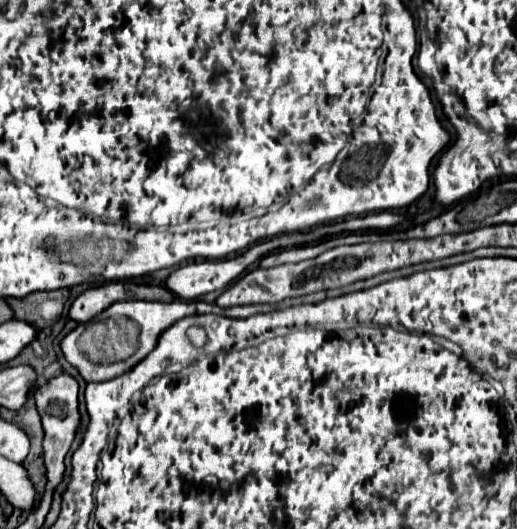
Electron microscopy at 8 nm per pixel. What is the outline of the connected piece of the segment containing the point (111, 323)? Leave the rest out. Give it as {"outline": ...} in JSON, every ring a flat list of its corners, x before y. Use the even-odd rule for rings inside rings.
{"outline":[[174,299,172,303,160,301,118,301,94,319,80,323,72,333,62,339,62,351,68,363,72,363,86,381,106,381,114,379,140,363,158,343,162,331,174,325,178,319,184,319,192,313,220,313,218,305,208,305,204,301,182,301]]}

